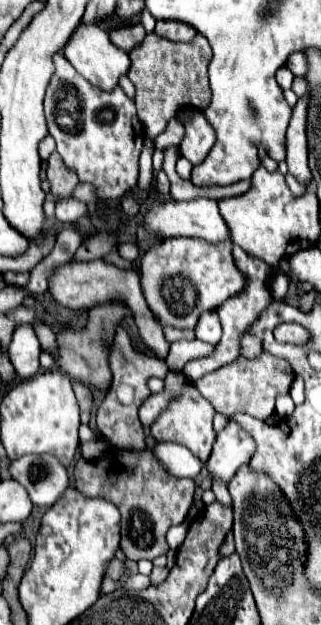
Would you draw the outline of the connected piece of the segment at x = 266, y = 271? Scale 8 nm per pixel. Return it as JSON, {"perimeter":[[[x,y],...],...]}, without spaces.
{"perimeter":[[[239,245],[233,247],[233,257],[235,257],[237,267],[247,275],[249,287],[247,287],[247,291],[243,293],[241,301],[239,301],[239,297],[235,297],[235,299],[229,299],[227,303],[223,303],[223,307],[217,309],[217,315],[219,315],[219,321],[221,321],[221,327],[223,327],[223,337],[221,337],[221,341],[215,345],[215,349],[213,349],[211,355],[201,357],[201,359],[195,359],[195,361],[191,361],[191,363],[187,363],[187,365],[183,367],[185,377],[191,379],[191,381],[197,381],[197,379],[201,379],[203,375],[207,375],[207,373],[223,367],[225,363],[235,361],[235,359],[239,357],[239,341],[241,341],[241,337],[253,327],[253,323],[259,319],[259,315],[273,303],[273,297],[271,297],[271,291],[269,291],[269,283],[271,283],[271,277],[273,277],[271,267],[269,267],[267,263],[263,263],[261,259],[251,257],[249,253],[245,253]]]}

